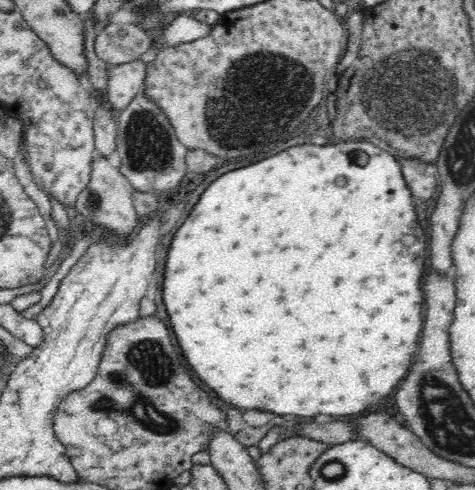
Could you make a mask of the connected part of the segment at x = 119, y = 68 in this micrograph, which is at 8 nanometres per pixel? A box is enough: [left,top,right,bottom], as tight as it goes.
[105,59,147,115]

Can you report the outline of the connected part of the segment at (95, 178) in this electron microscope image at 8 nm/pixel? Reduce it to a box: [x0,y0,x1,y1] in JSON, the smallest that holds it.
[74,152,140,235]

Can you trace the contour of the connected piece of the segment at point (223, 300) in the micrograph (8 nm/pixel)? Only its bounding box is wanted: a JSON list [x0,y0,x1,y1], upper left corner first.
[162,141,426,418]

